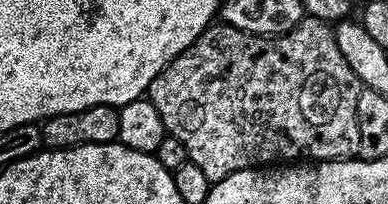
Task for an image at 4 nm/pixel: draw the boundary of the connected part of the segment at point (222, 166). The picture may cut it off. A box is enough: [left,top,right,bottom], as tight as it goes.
[146,17,361,184]

